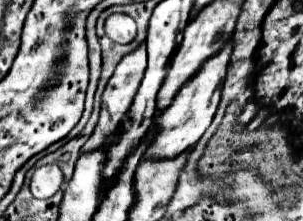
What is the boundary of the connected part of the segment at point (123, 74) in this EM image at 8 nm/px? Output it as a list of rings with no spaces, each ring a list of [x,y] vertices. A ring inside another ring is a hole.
[[[145,45],[123,57],[123,61],[117,65],[113,77],[109,79],[105,93],[103,93],[103,105],[101,105],[101,117],[93,131],[93,135],[87,139],[87,143],[81,147],[81,153],[91,153],[95,149],[101,149],[109,135],[113,135],[127,109],[131,107],[131,101],[139,89],[139,83],[143,79],[147,65],[147,53]]]

